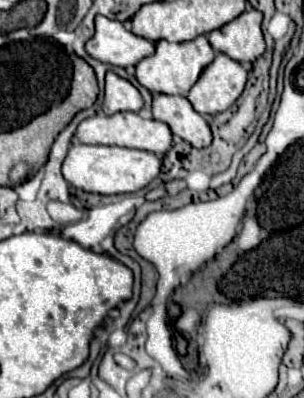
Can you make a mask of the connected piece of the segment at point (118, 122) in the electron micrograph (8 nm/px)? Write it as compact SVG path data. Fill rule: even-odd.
M130 111L128 113L114 113L114 115L92 115L78 125L76 137L80 143L142 149L142 151L156 153L158 157L164 157L164 153L172 147L172 133L166 123L154 121L154 119L142 119L138 113L130 113Z

